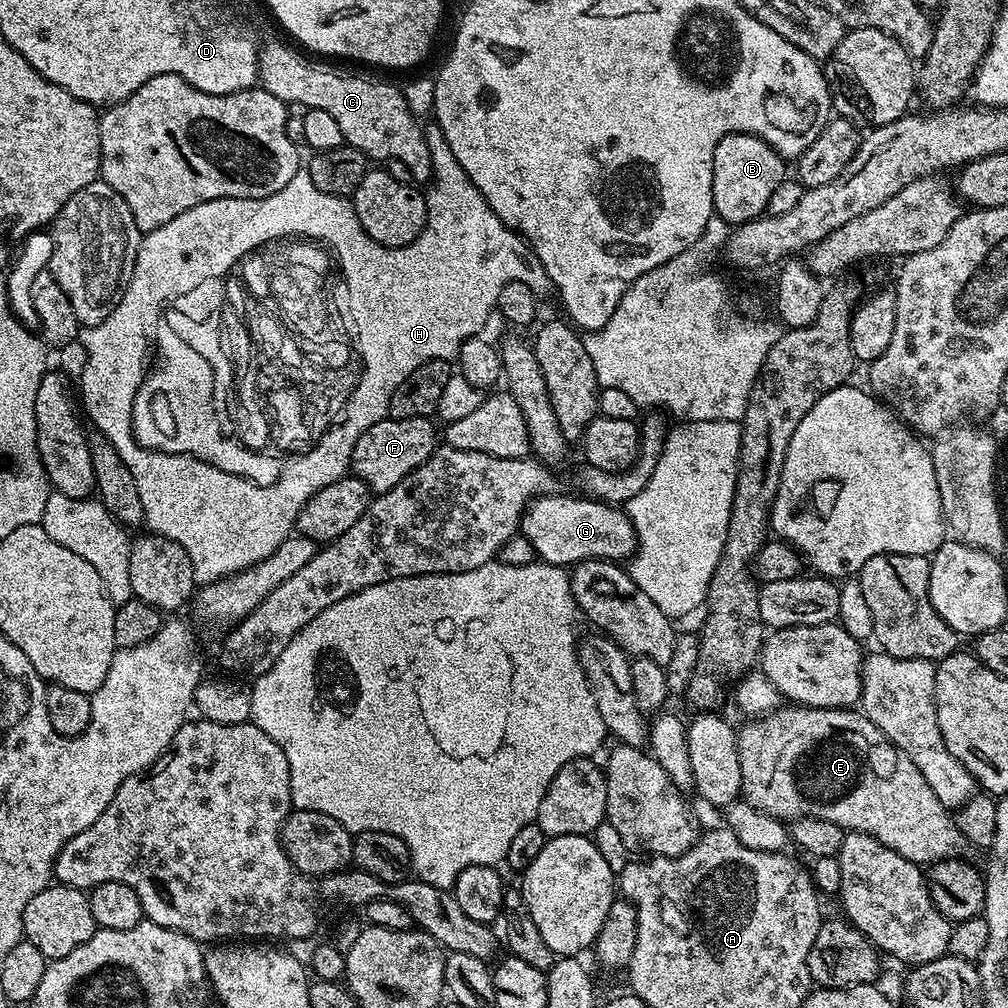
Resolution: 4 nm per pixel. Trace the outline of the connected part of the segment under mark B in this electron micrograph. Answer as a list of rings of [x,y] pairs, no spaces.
[[[747,134],[724,136],[714,150],[712,163],[712,207],[715,215],[733,226],[759,220],[767,213],[770,194],[774,194],[774,190],[786,178],[784,164],[785,157],[762,138]]]

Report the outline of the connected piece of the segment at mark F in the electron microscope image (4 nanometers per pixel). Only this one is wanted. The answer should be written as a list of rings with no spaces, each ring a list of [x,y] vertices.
[[[427,416],[405,420],[379,420],[377,424],[370,426],[370,430],[366,430],[366,434],[362,434],[362,438],[358,438],[352,455],[351,471],[359,480],[366,482],[366,486],[371,488],[373,493],[394,490],[394,486],[398,486],[402,478],[418,470],[418,466],[422,466],[422,462],[426,462],[426,458],[430,458],[430,454],[436,451],[438,428],[436,432],[432,423]]]

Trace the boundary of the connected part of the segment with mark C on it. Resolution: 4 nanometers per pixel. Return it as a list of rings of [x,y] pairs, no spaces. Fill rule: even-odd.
[[[288,44],[263,45],[258,80],[264,89],[283,104],[301,104],[304,110],[326,110],[326,114],[332,115],[334,122],[338,122],[342,129],[345,145],[357,148],[369,161],[401,159],[412,171],[412,179],[417,185],[424,186],[431,181],[432,155],[428,149],[427,135],[422,134],[422,128],[420,132],[421,121],[411,112],[399,87],[396,89],[384,80],[371,80],[356,72],[336,72],[332,65],[335,63],[309,58],[303,51]]]

